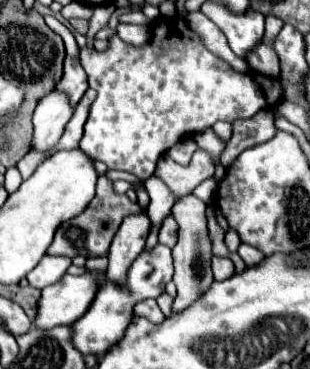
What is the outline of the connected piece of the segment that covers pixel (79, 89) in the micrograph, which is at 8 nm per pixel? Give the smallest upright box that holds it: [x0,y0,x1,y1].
[45,16,87,106]

